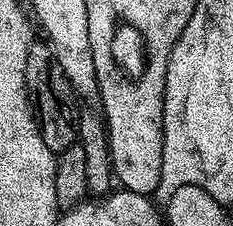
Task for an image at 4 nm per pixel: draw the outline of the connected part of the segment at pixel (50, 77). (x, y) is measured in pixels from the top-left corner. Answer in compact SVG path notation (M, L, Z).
M33 41L30 52L26 52L26 88L36 122L42 132L42 140L46 140L46 148L50 148L53 154L59 156L66 148L77 145L81 115L81 111L76 110L78 95L72 89L70 80L66 80L66 72L62 72L47 41Z

